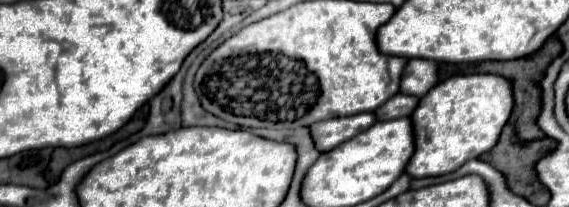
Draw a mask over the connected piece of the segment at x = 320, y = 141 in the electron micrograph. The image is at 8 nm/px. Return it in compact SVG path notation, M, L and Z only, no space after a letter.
M362 112L362 114L346 116L346 118L328 118L328 120L312 124L310 134L312 134L316 150L328 152L336 148L338 144L350 140L358 132L370 128L374 122L376 122L376 116L372 112Z

